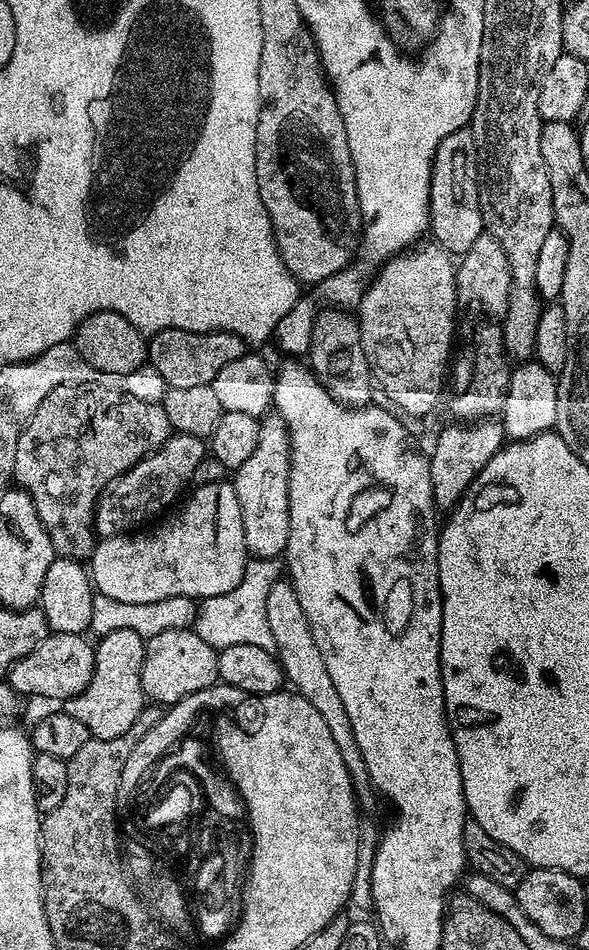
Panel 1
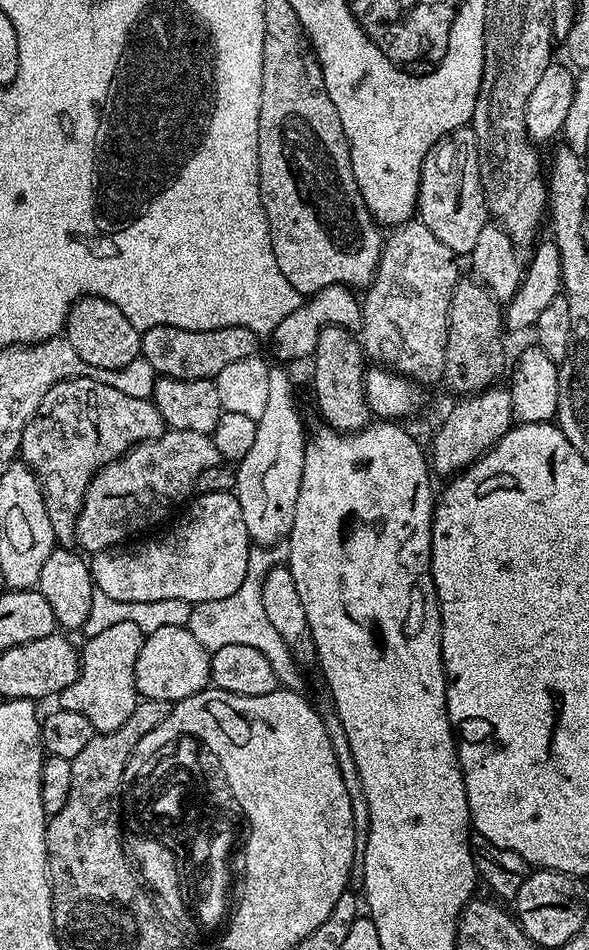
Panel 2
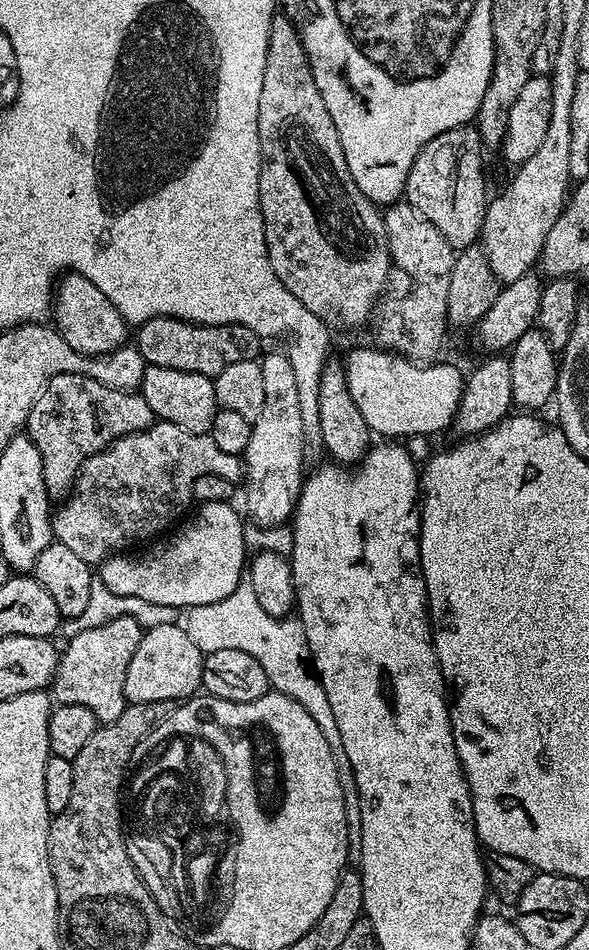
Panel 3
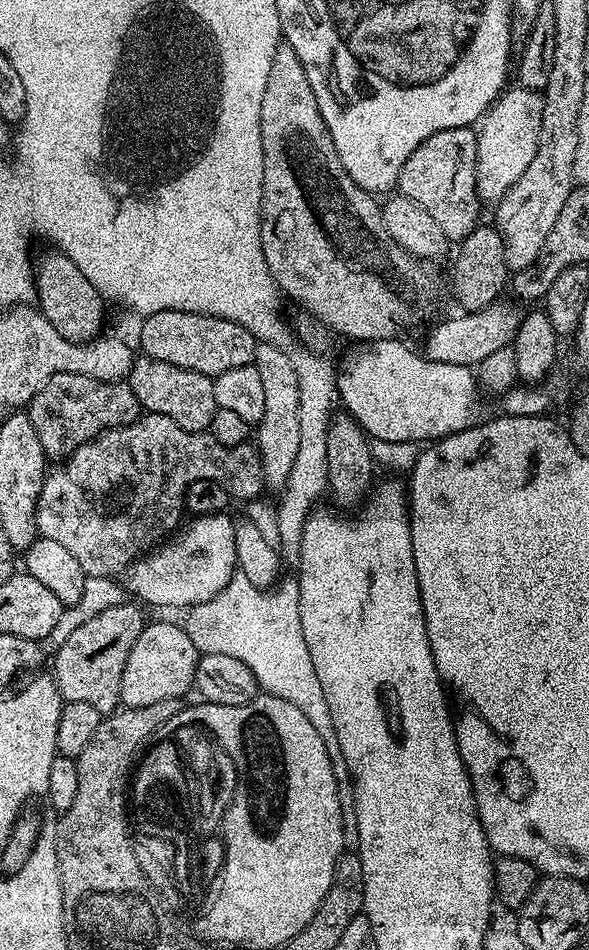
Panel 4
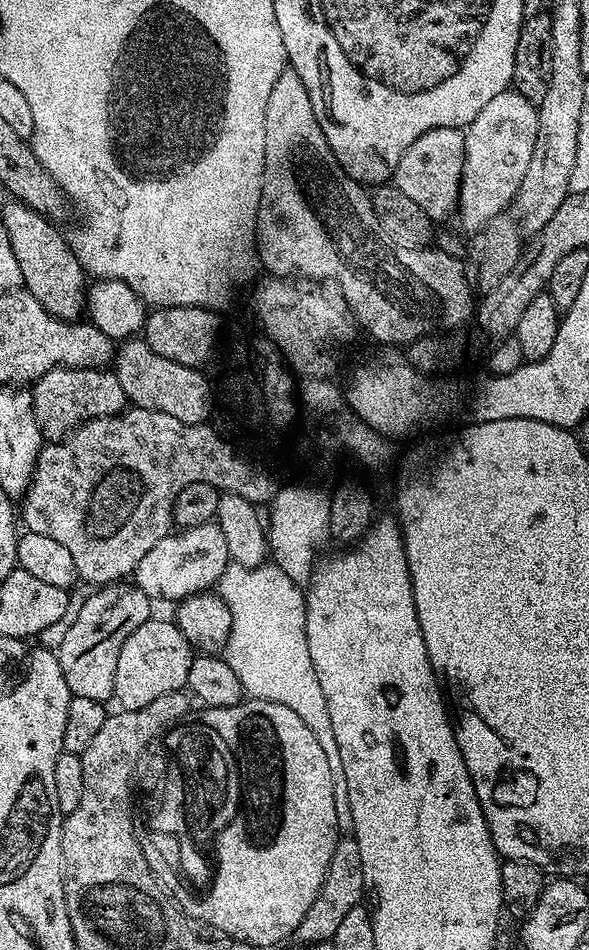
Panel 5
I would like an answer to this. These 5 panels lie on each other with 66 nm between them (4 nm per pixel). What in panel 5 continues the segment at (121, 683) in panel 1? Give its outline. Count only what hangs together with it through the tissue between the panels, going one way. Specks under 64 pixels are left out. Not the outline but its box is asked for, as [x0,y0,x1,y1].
[58,582,154,702]

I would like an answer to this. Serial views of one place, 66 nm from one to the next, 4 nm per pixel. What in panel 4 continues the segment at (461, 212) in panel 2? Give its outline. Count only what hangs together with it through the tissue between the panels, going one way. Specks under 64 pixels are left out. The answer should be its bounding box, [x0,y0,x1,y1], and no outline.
[399,126,482,242]

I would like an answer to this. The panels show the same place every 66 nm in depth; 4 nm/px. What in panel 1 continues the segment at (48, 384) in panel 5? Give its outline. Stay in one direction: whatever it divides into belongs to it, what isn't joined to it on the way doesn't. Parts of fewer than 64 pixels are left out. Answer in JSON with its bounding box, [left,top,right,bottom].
[12,384,173,562]

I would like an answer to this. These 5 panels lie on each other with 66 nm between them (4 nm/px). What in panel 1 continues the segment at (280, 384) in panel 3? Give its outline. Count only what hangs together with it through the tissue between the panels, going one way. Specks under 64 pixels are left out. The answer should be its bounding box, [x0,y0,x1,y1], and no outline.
[234,414,292,560]

